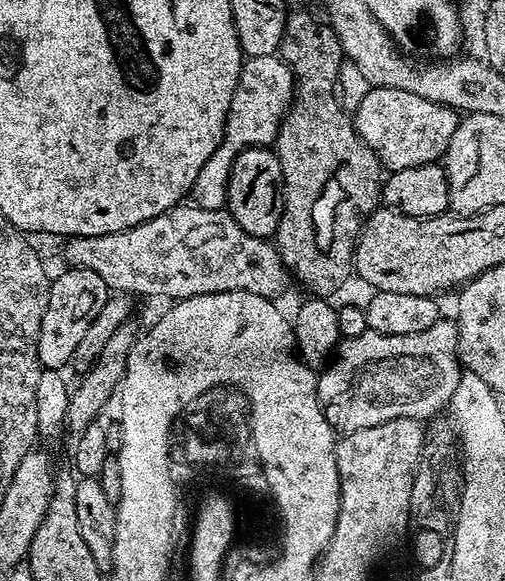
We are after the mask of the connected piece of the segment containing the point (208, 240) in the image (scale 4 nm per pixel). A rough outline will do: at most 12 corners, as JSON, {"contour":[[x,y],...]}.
{"contour":[[195,204],[68,238],[67,265],[148,298],[290,283],[280,253]]}

